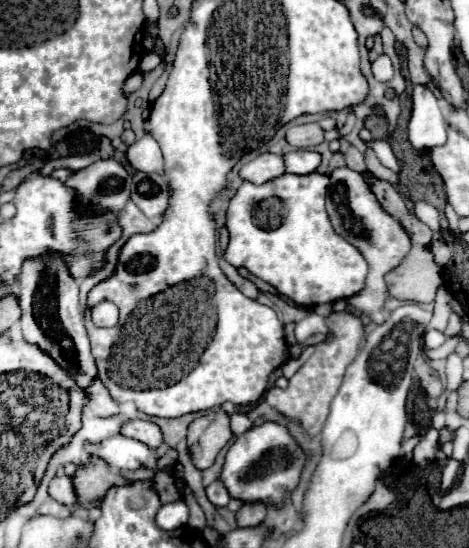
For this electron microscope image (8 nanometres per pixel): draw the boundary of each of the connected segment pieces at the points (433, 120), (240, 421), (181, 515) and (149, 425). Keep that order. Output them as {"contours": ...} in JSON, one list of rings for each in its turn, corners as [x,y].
{"contours":[[[[416,85],[412,93],[412,117],[408,123],[408,141],[414,149],[432,149],[446,143],[446,121],[438,99],[426,85]]],[[[234,413],[234,415],[232,415],[232,431],[234,431],[236,435],[244,433],[244,431],[250,429],[250,427],[252,427],[252,423],[250,423],[250,419],[248,419],[246,415],[240,415],[240,413]]],[[[184,501],[166,503],[156,513],[156,525],[164,531],[172,531],[178,527],[184,527],[188,523],[188,507]]],[[[128,421],[122,425],[120,429],[122,435],[132,437],[136,441],[142,441],[144,445],[148,445],[150,449],[158,449],[164,443],[164,435],[160,431],[160,427],[152,421]]]]}

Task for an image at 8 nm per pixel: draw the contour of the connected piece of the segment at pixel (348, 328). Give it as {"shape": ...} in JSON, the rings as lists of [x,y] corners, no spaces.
{"shape":[[[332,313],[328,317],[328,327],[334,333],[334,339],[330,343],[318,343],[312,357],[294,373],[294,377],[288,381],[286,389],[272,387],[266,391],[266,401],[270,407],[274,407],[280,413],[286,413],[288,417],[298,419],[304,429],[310,435],[318,435],[328,419],[330,403],[334,395],[338,393],[338,387],[342,383],[342,377],[346,373],[346,367],[356,359],[360,341],[362,341],[362,323],[354,315],[346,313]]]}

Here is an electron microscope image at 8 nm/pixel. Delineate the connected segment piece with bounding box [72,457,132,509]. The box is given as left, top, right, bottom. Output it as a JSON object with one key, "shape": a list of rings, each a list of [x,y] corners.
{"shape":[[[96,457],[86,465],[80,465],[76,475],[72,477],[76,495],[80,495],[80,505],[84,509],[98,507],[110,487],[132,485],[120,471],[112,469],[104,459]]]}

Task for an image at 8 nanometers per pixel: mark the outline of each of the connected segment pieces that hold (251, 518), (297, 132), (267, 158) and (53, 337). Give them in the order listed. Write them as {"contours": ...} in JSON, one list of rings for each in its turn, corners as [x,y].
{"contours":[[[[246,503],[238,509],[236,519],[240,527],[258,527],[266,519],[266,507],[262,503]]],[[[306,123],[306,125],[290,127],[286,133],[286,141],[296,149],[308,149],[322,143],[322,135],[324,131],[318,123]]],[[[262,153],[240,169],[240,177],[254,185],[268,183],[284,173],[286,173],[286,165],[282,155],[274,155],[274,153]]],[[[44,253],[28,257],[20,271],[20,307],[22,307],[22,333],[28,343],[36,343],[48,351],[62,367],[72,371],[76,383],[88,395],[88,409],[96,417],[114,417],[120,413],[118,403],[108,395],[108,389],[96,379],[96,365],[90,355],[90,343],[84,329],[84,311],[80,305],[78,281],[70,275],[66,257],[62,253]]]]}

